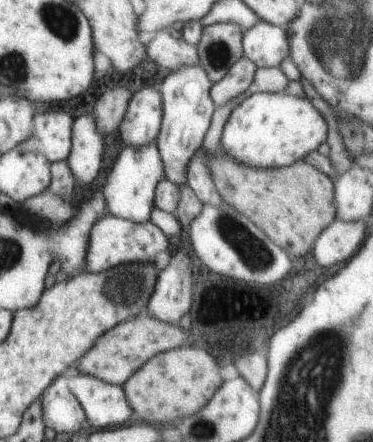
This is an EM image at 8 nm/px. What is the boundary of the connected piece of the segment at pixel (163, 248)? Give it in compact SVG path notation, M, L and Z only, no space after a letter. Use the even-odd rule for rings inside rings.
M107 214L92 226L87 250L87 269L93 273L101 270L106 272L122 263L155 263L158 268L163 268L169 264L170 247L167 235L152 222L136 223Z

